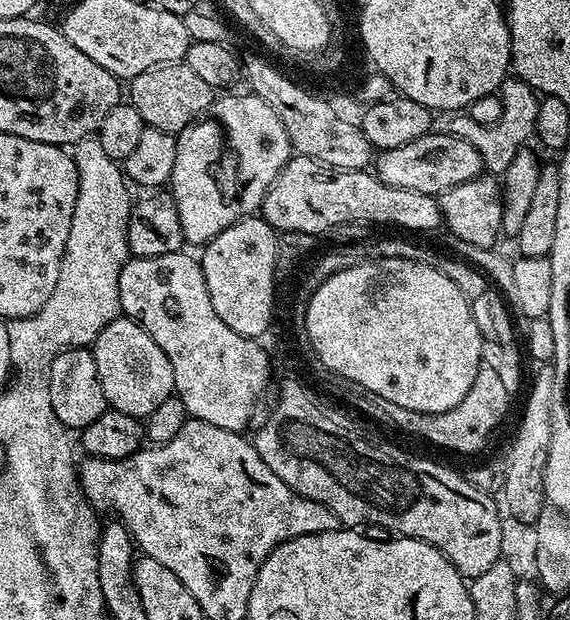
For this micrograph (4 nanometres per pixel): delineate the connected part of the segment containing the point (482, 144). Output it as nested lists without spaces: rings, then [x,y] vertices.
[[[513,75],[499,85],[497,95],[502,111],[496,122],[483,124],[473,119],[469,113],[459,113],[452,116],[455,118],[447,125],[447,131],[455,138],[463,139],[476,147],[483,159],[484,168],[490,174],[502,175],[516,153],[526,146],[526,140],[534,136],[540,98],[536,90]]]

